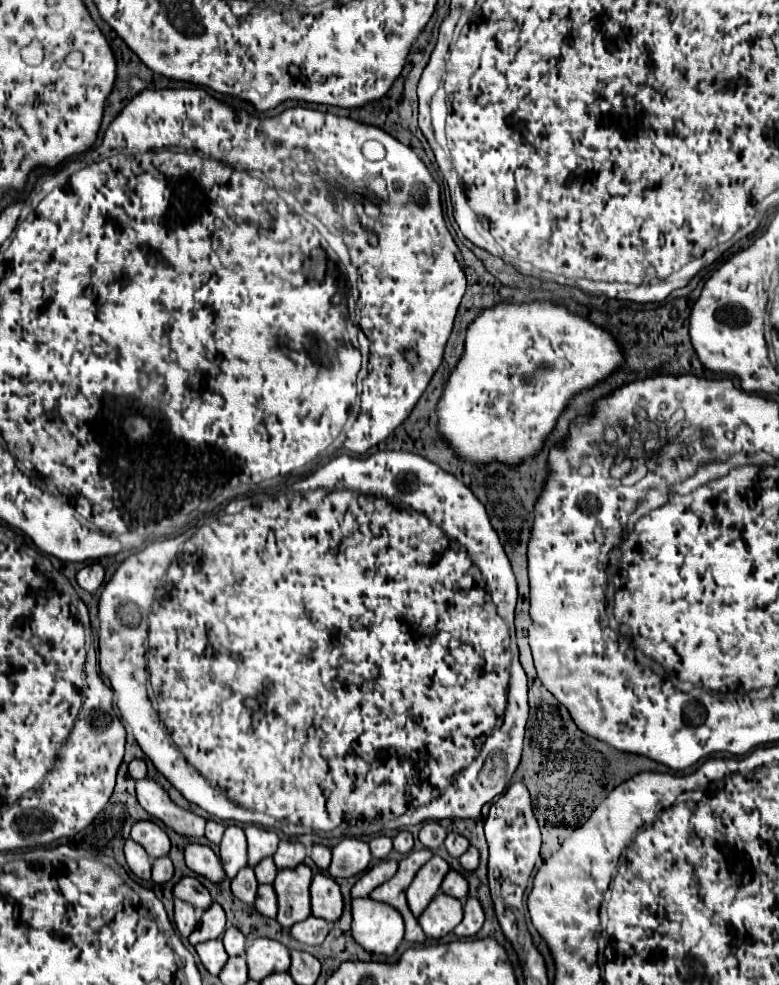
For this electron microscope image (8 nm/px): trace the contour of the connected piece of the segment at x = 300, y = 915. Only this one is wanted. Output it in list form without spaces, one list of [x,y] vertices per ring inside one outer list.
[[[298,865],[296,869],[280,869],[274,881],[278,895],[278,923],[290,929],[294,923],[310,915],[310,881],[312,869]]]

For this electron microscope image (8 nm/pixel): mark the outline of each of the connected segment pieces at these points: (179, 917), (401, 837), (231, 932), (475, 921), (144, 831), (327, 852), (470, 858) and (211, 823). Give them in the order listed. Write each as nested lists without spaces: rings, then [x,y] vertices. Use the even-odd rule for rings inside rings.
[[[174,899],[174,923],[176,923],[176,929],[180,931],[180,935],[188,937],[196,929],[196,923],[198,923],[196,909],[192,905],[188,905],[186,901]]]
[[[400,831],[396,837],[394,837],[394,849],[402,855],[410,853],[412,851],[412,845],[414,845],[414,835],[410,831]]]
[[[228,925],[224,935],[222,935],[222,941],[224,941],[224,947],[226,947],[226,953],[228,955],[242,955],[244,953],[244,935],[234,927],[234,925]]]
[[[468,897],[464,903],[464,919],[462,923],[454,929],[458,937],[472,937],[480,931],[484,923],[484,909],[476,897]]]
[[[136,821],[136,825],[132,825],[130,837],[146,849],[150,859],[164,857],[170,853],[170,845],[172,845],[170,837],[154,821]]]
[[[316,845],[316,847],[312,849],[310,857],[312,857],[312,861],[314,861],[322,871],[326,871],[328,865],[330,865],[330,861],[332,861],[332,849],[326,847],[326,845]]]
[[[470,847],[462,857],[460,857],[460,863],[466,871],[474,871],[478,867],[478,861],[480,861],[480,853],[476,847]]]
[[[208,819],[208,823],[206,823],[206,839],[212,841],[212,843],[218,843],[222,839],[222,833],[224,833],[224,825],[220,821]]]

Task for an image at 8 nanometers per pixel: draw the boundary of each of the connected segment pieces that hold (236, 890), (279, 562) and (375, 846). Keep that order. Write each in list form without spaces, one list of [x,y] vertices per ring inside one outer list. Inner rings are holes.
[[[248,867],[240,869],[238,875],[232,879],[232,893],[234,893],[240,901],[244,901],[244,903],[248,903],[248,905],[254,903],[254,899],[256,899],[256,889],[258,889],[258,881],[256,881],[256,877],[254,877],[254,871],[248,869]]]
[[[380,451],[370,457],[353,457],[348,453],[342,453],[304,481],[298,481],[290,487],[268,489],[264,493],[256,493],[246,499],[236,499],[232,503],[234,505],[226,507],[224,511],[218,511],[216,515],[204,519],[198,527],[194,527],[194,531],[186,531],[184,535],[180,535],[184,537],[182,549],[180,537],[174,537],[150,543],[144,549],[130,555],[106,583],[100,597],[100,669],[110,679],[122,719],[132,729],[138,745],[152,759],[154,767],[190,803],[198,805],[210,815],[244,825],[258,823],[262,827],[280,829],[286,835],[320,833],[322,837],[336,839],[362,837],[374,835],[378,831],[396,831],[432,819],[478,817],[482,807],[488,801],[502,795],[504,789],[510,785],[512,773],[520,763],[524,729],[528,721],[526,673],[520,667],[519,650],[516,645],[512,645],[510,653],[510,643],[512,639],[516,639],[514,629],[508,629],[508,625],[514,625],[514,607],[518,597],[516,579],[510,561],[502,549],[502,543],[490,525],[486,507],[454,475],[442,471],[436,463],[420,455],[406,451]],[[148,635],[150,639],[166,639],[166,657],[162,657],[162,649],[156,655],[156,649],[150,647]],[[146,647],[150,665],[148,673],[152,673],[152,693],[148,693]]]
[[[378,835],[370,841],[370,851],[374,859],[386,859],[388,853],[392,851],[392,837],[388,835]]]

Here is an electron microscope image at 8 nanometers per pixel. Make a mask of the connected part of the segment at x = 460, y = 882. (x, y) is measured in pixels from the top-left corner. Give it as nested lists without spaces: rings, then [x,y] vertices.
[[[450,869],[448,871],[448,875],[444,877],[444,881],[442,881],[442,893],[446,893],[446,895],[452,895],[452,897],[456,897],[456,899],[460,899],[460,901],[464,901],[466,899],[466,895],[468,895],[468,881],[464,879],[464,875],[462,873],[458,873],[458,871],[454,871],[454,869]]]

